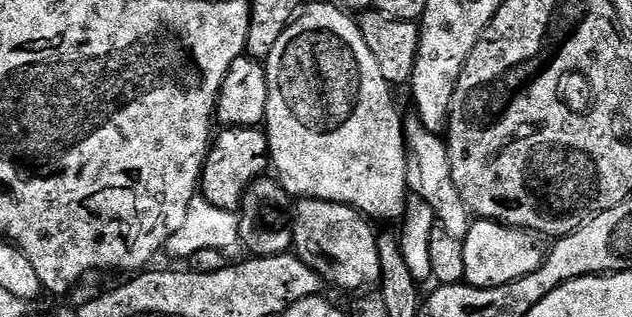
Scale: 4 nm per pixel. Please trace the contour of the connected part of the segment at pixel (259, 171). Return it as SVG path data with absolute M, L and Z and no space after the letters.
M249 126L223 128L214 135L203 162L201 196L209 204L222 210L238 211L243 193L256 179L264 177L269 170L267 135L262 129Z

